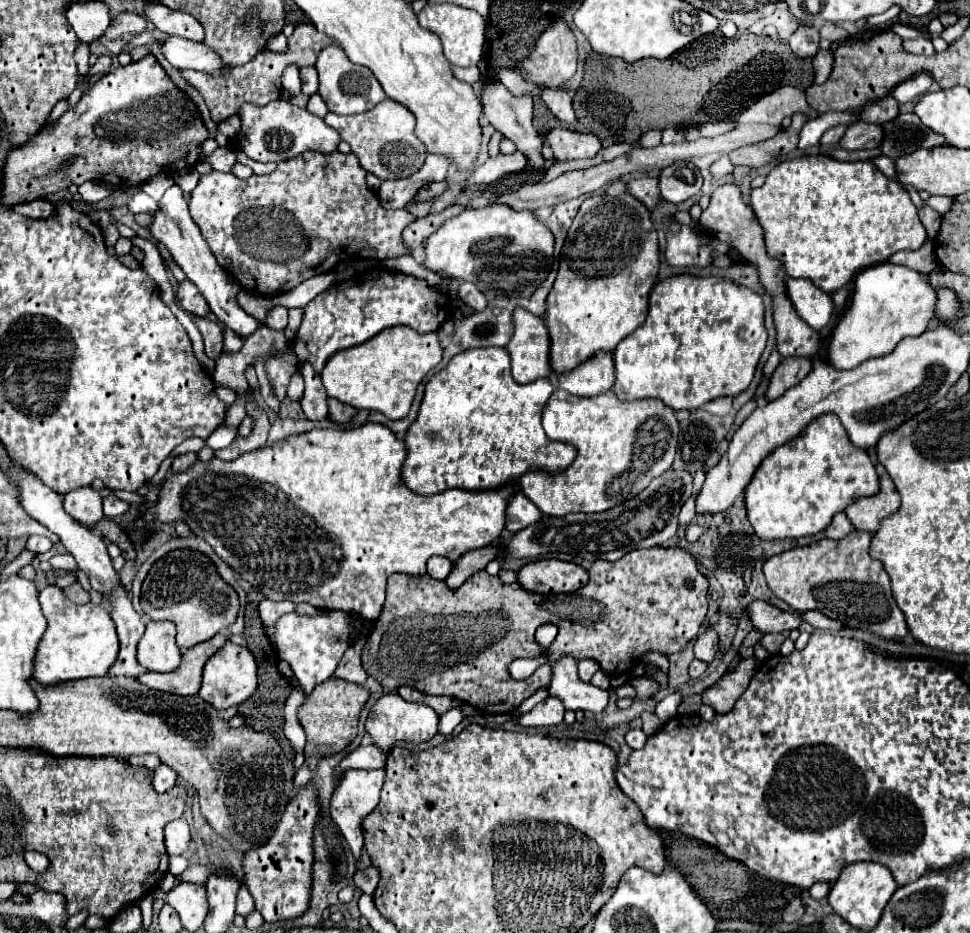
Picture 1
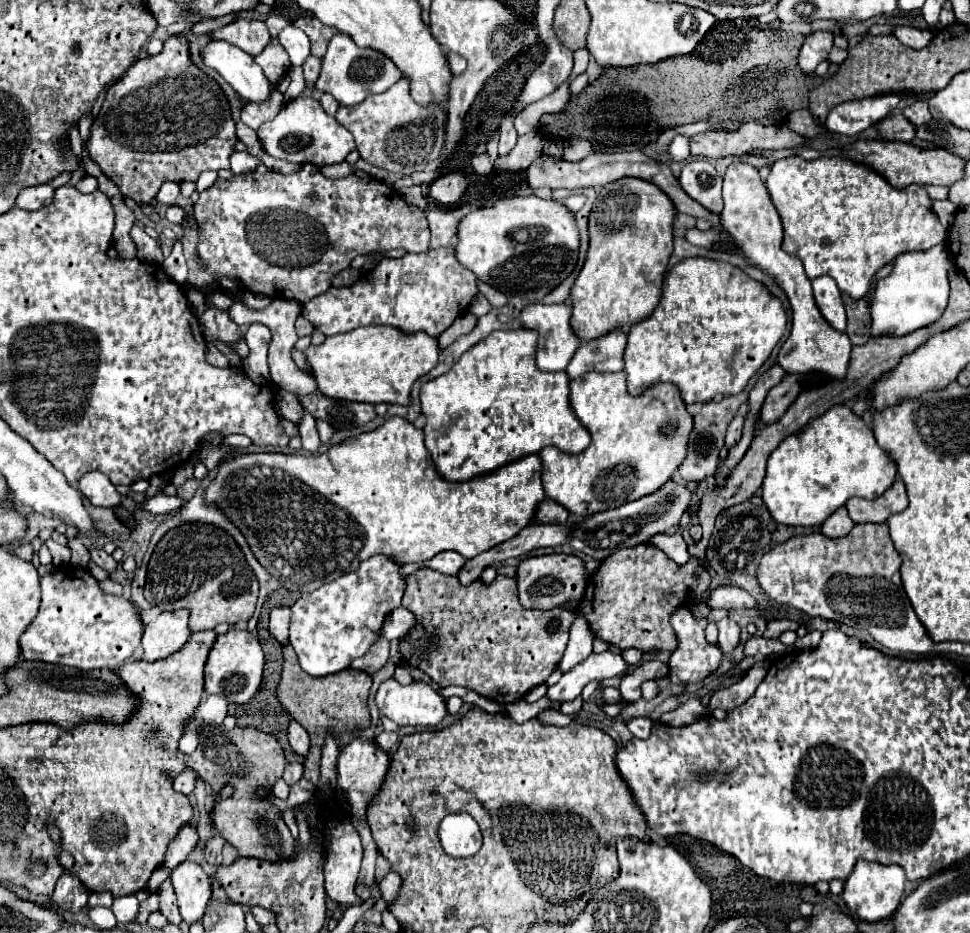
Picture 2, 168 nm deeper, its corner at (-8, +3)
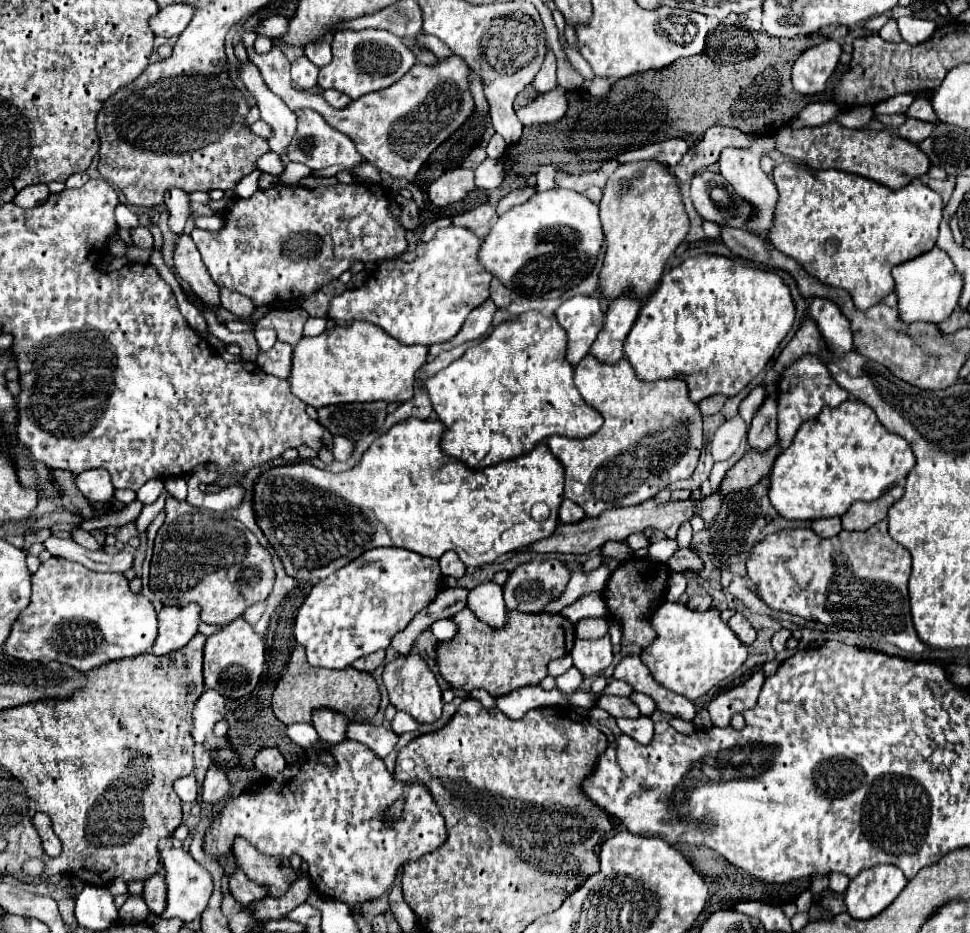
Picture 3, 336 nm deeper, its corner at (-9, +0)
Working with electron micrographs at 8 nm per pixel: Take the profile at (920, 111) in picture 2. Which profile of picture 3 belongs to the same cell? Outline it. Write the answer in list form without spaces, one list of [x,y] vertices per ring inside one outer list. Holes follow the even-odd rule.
[[[917,97],[909,111],[907,111],[907,117],[913,117],[913,119],[921,119],[921,121],[927,121],[927,123],[935,123],[937,117],[933,113],[933,107],[931,107],[931,101],[927,97]]]

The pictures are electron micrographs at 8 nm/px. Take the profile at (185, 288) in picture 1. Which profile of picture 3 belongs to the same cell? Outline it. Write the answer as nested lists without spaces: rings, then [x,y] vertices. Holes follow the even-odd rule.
[[[221,289],[221,307],[231,311],[237,317],[247,317],[255,309],[251,299],[247,299],[247,297],[243,297],[243,295],[235,293],[235,291],[227,291],[227,289]]]

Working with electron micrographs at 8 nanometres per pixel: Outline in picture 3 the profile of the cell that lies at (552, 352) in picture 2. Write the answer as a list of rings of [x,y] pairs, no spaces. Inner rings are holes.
[[[575,295],[559,305],[555,317],[567,333],[565,359],[575,367],[589,353],[599,333],[599,325],[603,323],[601,303],[597,297]]]

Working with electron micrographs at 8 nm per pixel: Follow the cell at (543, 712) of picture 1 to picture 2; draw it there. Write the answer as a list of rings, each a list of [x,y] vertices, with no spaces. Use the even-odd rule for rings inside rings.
[[[610,650],[596,654],[592,652],[584,662],[576,664],[570,672],[564,672],[558,684],[548,688],[548,698],[556,702],[574,700],[582,694],[582,688],[592,680],[604,680],[614,676],[624,676],[628,664],[622,660],[620,654],[612,654]]]

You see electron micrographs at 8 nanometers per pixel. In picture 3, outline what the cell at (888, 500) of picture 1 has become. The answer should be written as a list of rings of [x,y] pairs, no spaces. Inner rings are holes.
[[[895,485],[893,489],[889,489],[887,493],[883,493],[883,497],[875,499],[875,501],[855,501],[847,513],[841,517],[843,521],[843,529],[847,531],[867,531],[869,527],[873,527],[875,523],[883,521],[889,513],[889,507],[895,505],[901,497],[903,497],[903,485]]]

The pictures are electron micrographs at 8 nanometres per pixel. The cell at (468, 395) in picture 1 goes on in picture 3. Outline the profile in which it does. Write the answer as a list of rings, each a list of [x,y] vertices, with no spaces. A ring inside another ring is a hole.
[[[529,311],[501,323],[487,339],[469,347],[461,359],[429,377],[425,387],[437,419],[445,425],[441,439],[443,451],[473,469],[483,469],[497,465],[503,459],[525,455],[553,435],[587,439],[597,433],[603,423],[601,415],[583,403],[573,383],[573,367],[565,361],[565,331],[555,323],[555,317],[545,317],[539,311]]]

